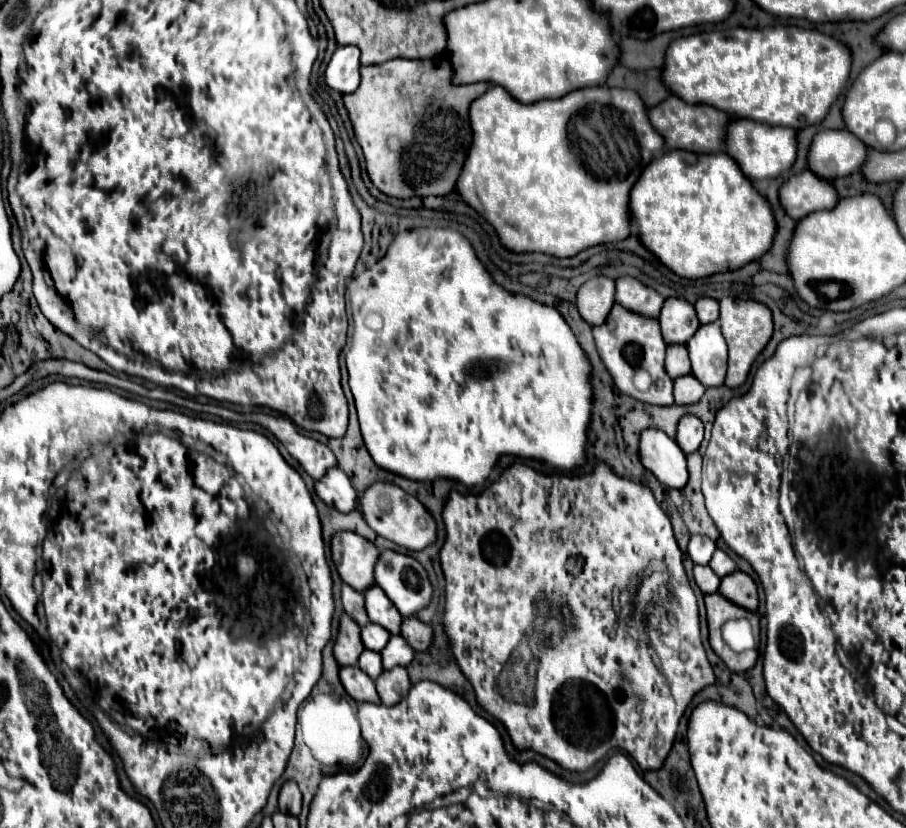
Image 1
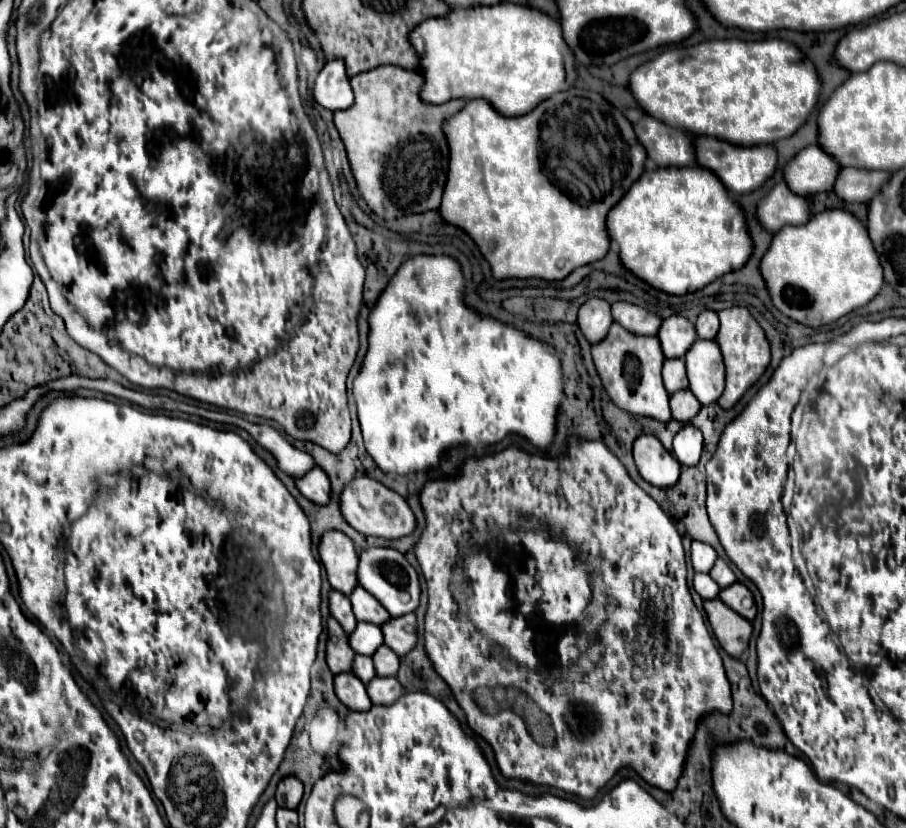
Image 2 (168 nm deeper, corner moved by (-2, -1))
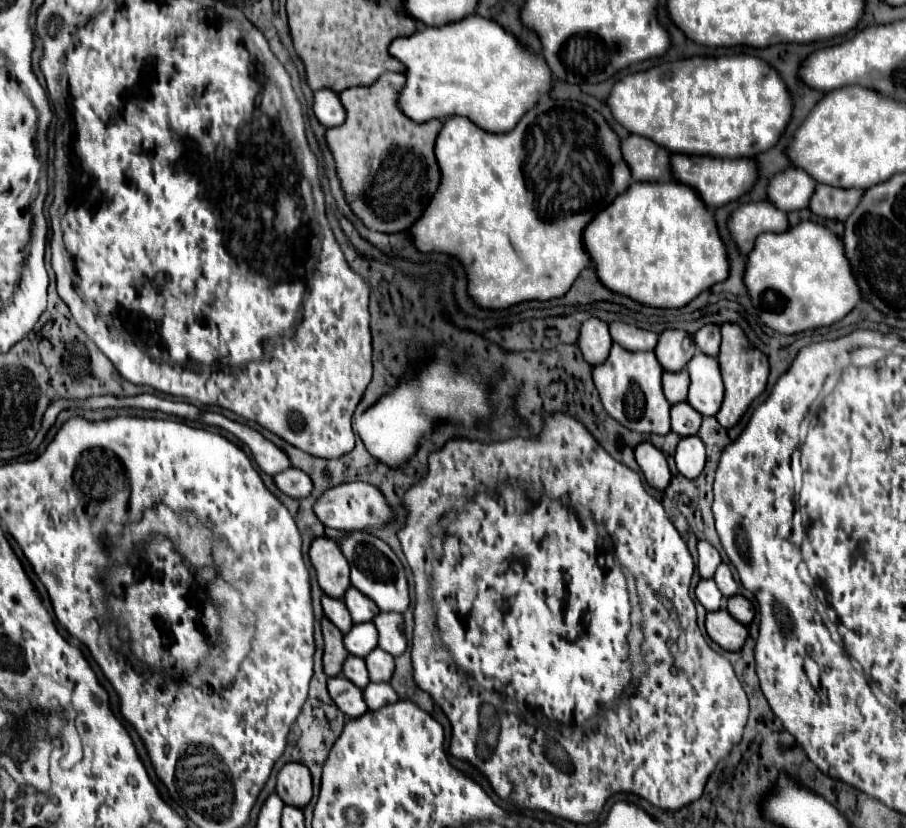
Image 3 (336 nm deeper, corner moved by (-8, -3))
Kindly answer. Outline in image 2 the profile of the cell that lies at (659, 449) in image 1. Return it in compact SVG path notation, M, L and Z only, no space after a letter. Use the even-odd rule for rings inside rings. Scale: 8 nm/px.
M653 435L637 437L633 453L635 453L635 465L647 483L661 489L673 487L677 483L681 465L671 453L663 449L659 439L655 439Z

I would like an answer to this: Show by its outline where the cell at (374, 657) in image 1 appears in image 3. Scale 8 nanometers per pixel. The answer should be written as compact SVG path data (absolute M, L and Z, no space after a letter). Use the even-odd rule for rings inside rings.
M349 655L345 665L343 665L343 673L349 681L353 681L359 689L365 689L365 685L369 685L369 673L365 667L365 661L361 657Z

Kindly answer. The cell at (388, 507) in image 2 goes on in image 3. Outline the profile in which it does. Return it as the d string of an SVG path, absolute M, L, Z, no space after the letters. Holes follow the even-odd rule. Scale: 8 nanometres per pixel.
M365 481L341 483L329 489L315 503L315 513L327 527L341 529L341 531L365 531L369 527L389 525L389 521L393 521L393 509L385 505L385 497L381 497L381 491L373 489L373 485L365 485Z

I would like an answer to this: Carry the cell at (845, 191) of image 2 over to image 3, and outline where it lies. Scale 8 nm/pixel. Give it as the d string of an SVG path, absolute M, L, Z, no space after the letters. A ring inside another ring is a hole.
M817 185L809 209L827 219L845 221L853 213L857 201L863 197L863 189L829 189L829 185Z

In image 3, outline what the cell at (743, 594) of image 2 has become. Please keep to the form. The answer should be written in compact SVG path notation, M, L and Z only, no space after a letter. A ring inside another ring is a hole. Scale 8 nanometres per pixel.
M733 595L733 597L729 597L729 601L727 601L727 611L729 611L737 621L741 621L743 625L749 625L749 623L753 621L753 617L755 617L755 611L753 611L751 601L749 601L747 597L743 597L743 595Z

